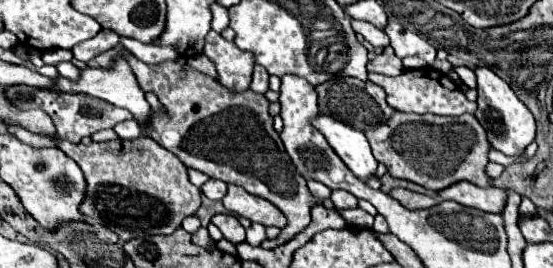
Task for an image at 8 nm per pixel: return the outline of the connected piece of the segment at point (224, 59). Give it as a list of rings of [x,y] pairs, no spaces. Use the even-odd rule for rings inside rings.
[[[213,29],[205,37],[203,53],[209,57],[209,61],[213,61],[215,69],[217,69],[217,81],[225,89],[229,89],[233,93],[249,89],[251,73],[253,73],[253,65],[255,65],[251,53],[237,49],[237,45],[233,41],[223,39]]]

